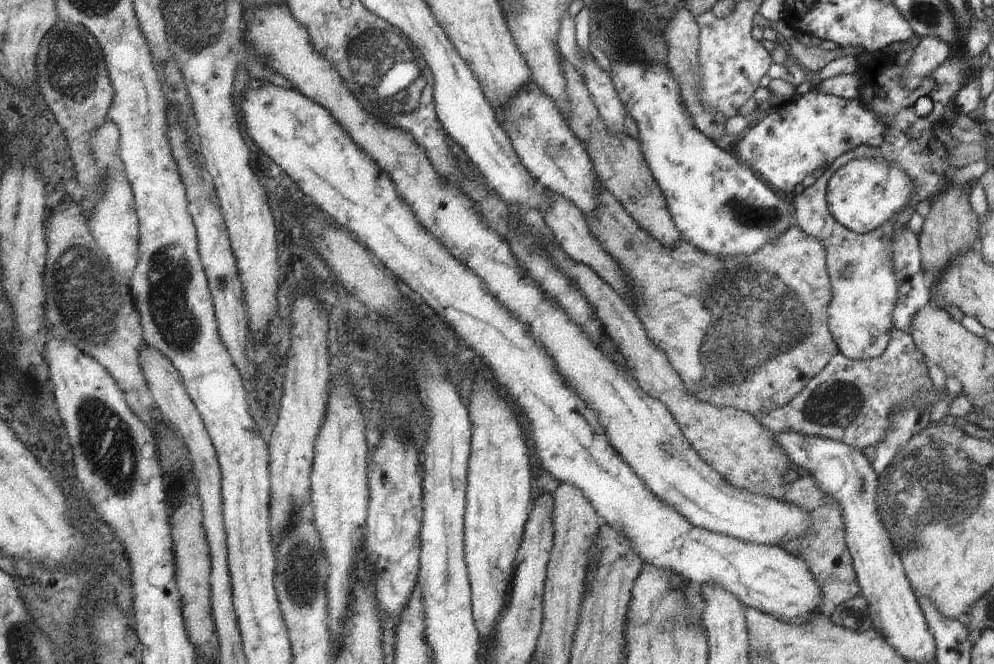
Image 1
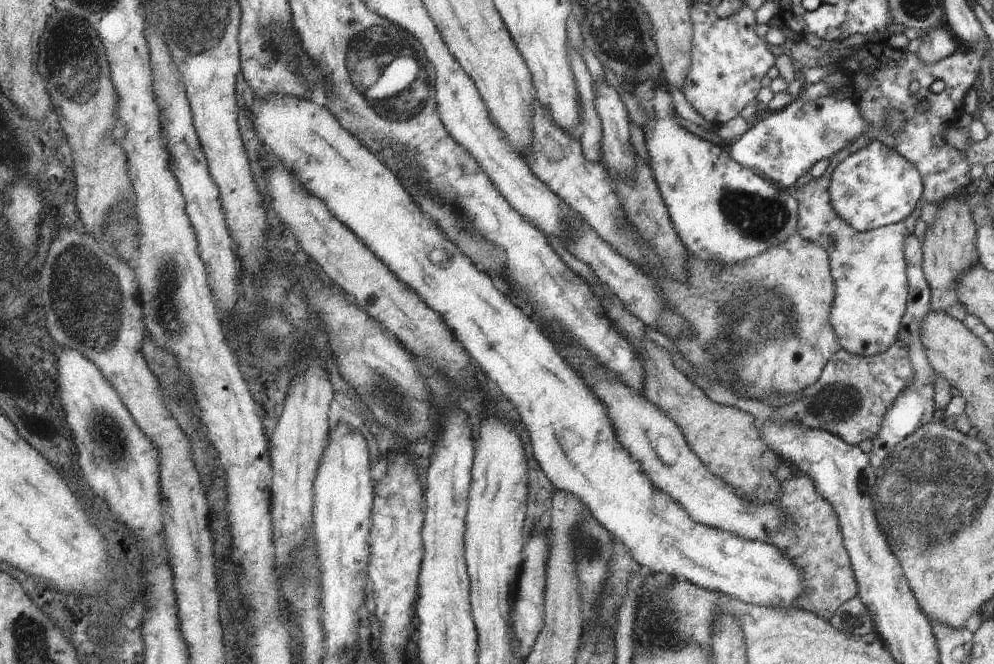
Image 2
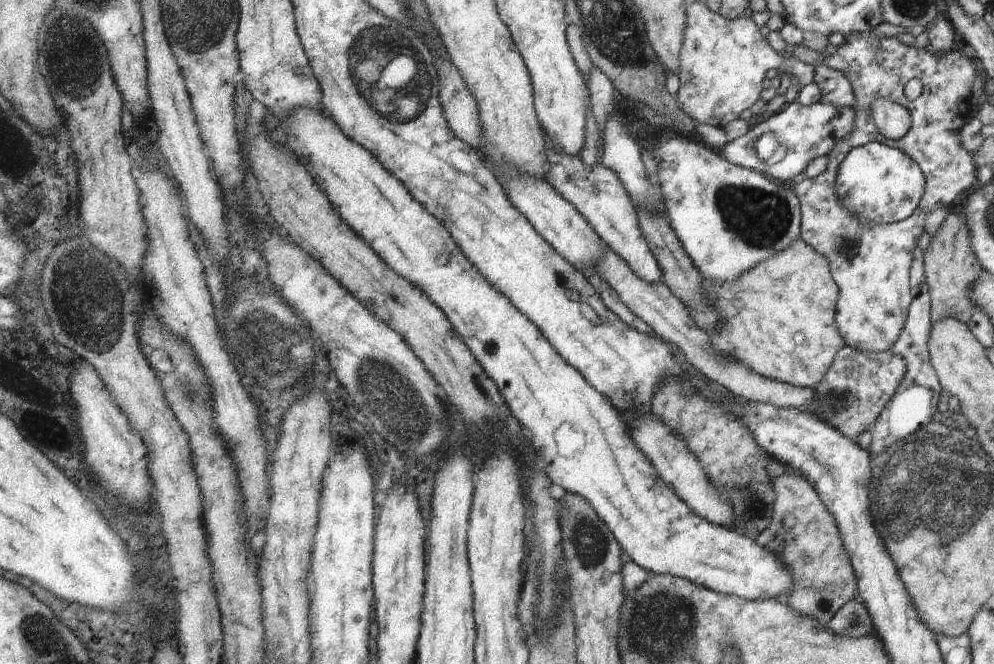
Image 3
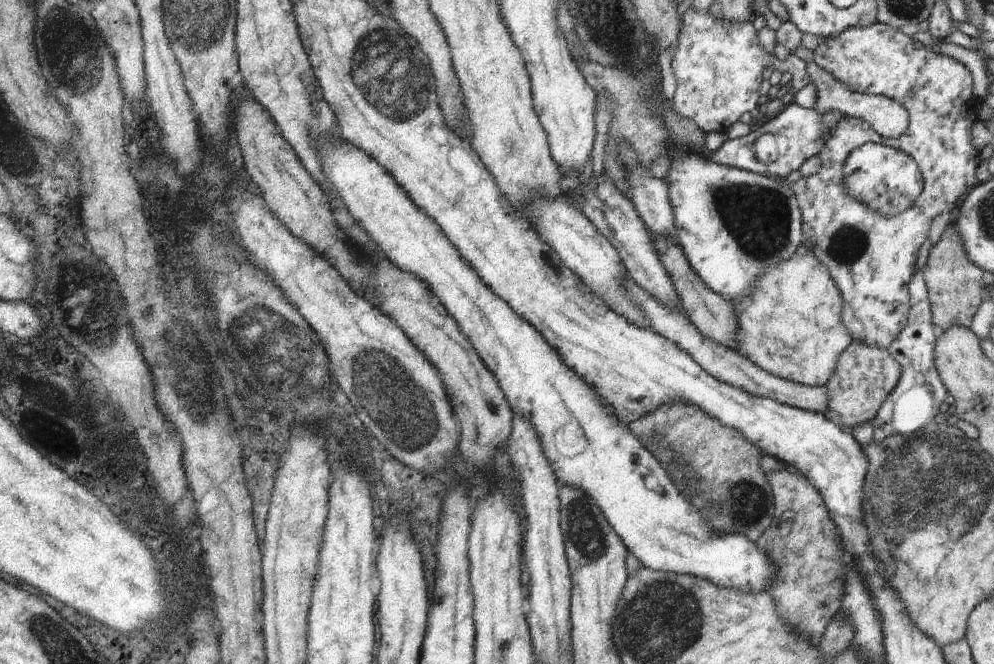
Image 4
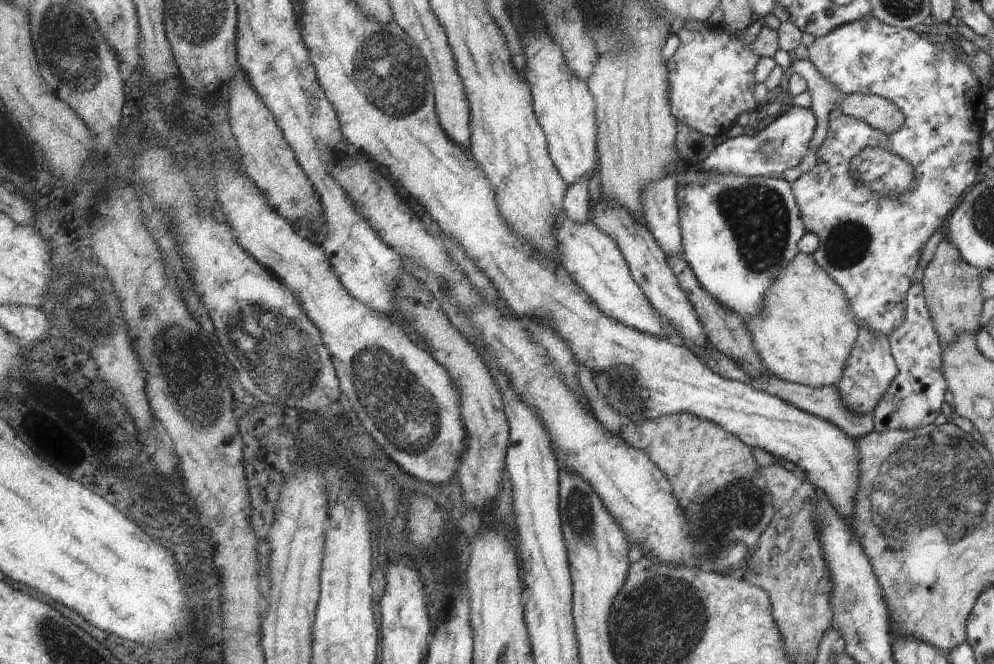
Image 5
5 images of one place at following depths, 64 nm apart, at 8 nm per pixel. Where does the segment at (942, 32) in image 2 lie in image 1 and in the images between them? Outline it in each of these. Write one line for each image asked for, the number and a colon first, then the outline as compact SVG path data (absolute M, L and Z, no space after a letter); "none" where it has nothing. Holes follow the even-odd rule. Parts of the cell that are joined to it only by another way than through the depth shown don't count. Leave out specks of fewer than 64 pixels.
1: M935 36L919 38L915 42L915 52L909 58L909 64L905 66L903 86L909 90L917 90L921 76L927 76L927 72L937 68L943 60L947 60L949 52L951 52L951 44L943 42L941 38Z

